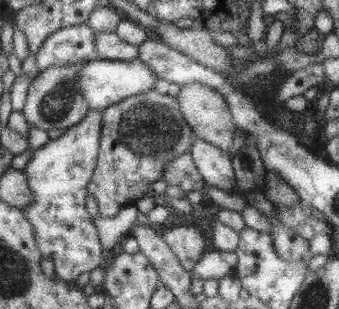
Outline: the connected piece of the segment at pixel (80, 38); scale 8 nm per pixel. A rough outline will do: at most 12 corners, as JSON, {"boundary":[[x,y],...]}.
{"boundary":[[87,23],[58,30],[37,55],[41,70],[98,58]]}

